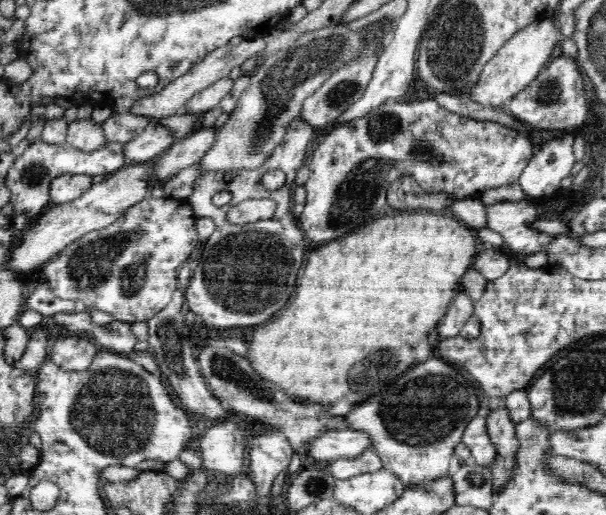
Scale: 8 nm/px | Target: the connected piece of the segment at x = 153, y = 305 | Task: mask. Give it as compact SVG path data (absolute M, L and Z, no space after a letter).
M149 195L111 225L75 239L41 268L41 274L47 286L59 299L79 300L85 304L87 311L106 311L113 315L114 319L129 325L148 322L169 305L173 292L177 289L178 272L199 245L195 220L196 218L186 211L184 203L178 203L169 197L153 199Z

